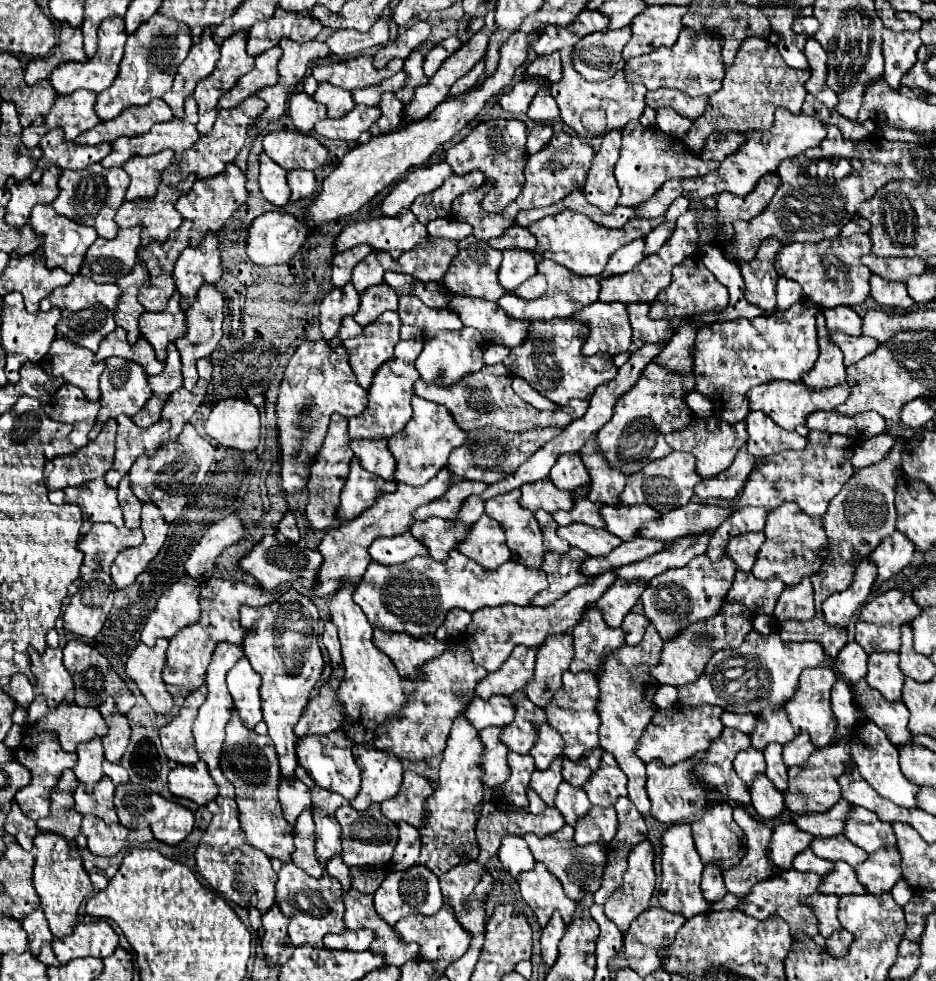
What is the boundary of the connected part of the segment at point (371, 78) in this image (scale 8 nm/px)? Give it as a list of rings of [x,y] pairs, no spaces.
[[[358,56],[350,60],[338,60],[338,62],[326,62],[312,66],[312,74],[318,82],[326,80],[334,86],[346,88],[346,90],[356,90],[356,88],[366,88],[372,84],[378,84],[386,78],[392,78],[396,72],[404,68],[404,60],[392,58],[386,68],[376,70],[372,64],[372,56]]]

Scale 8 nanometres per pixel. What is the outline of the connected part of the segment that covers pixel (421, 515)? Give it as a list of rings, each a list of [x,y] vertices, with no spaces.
[[[460,480],[460,482],[452,484],[450,490],[448,490],[442,498],[438,498],[438,500],[426,504],[426,506],[420,506],[420,508],[414,512],[414,518],[416,518],[416,520],[426,520],[426,518],[430,518],[430,516],[440,516],[440,518],[450,518],[450,520],[454,520],[454,518],[458,516],[460,508],[462,508],[464,500],[466,500],[468,496],[472,496],[472,494],[482,494],[486,488],[488,488],[488,484],[484,484],[484,482]]]

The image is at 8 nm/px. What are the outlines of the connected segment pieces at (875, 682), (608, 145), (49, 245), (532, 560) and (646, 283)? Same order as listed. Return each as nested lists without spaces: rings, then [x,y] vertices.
[[[874,652],[868,660],[866,684],[876,688],[886,700],[902,700],[904,674],[898,670],[898,654]]]
[[[620,130],[608,132],[604,136],[604,142],[600,150],[596,152],[586,184],[584,184],[584,196],[590,204],[600,208],[600,212],[610,214],[618,206],[620,190],[614,180],[614,164],[620,154]]]
[[[38,204],[30,216],[30,224],[38,234],[44,234],[44,256],[46,256],[46,266],[62,266],[68,274],[76,276],[82,268],[82,260],[90,244],[98,238],[96,230],[92,226],[82,226],[74,220],[68,220],[66,216],[58,214],[50,204]]]
[[[512,490],[510,494],[502,494],[486,500],[486,514],[498,524],[502,524],[514,562],[532,566],[532,568],[542,566],[544,554],[546,554],[544,546],[542,546],[542,552],[524,550],[524,548],[530,548],[532,542],[540,542],[540,530],[534,514],[526,512],[520,506],[520,490]]]
[[[686,212],[678,218],[676,230],[666,240],[666,244],[658,250],[654,256],[646,256],[634,270],[620,274],[620,276],[608,276],[602,280],[602,290],[600,290],[600,300],[602,302],[622,302],[622,304],[634,304],[634,302],[654,302],[660,290],[664,290],[670,284],[670,272],[676,264],[680,264],[684,258],[692,256],[698,246],[698,214],[696,212]]]

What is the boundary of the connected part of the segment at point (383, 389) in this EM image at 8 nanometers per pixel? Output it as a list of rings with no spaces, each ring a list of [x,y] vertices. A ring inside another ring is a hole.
[[[400,340],[394,348],[394,356],[378,368],[374,374],[372,386],[368,390],[368,408],[362,416],[350,420],[348,432],[352,440],[382,440],[398,434],[410,420],[412,420],[412,406],[410,400],[414,396],[414,382],[420,380],[420,372],[414,366],[418,352],[422,352],[422,342],[418,340]]]

